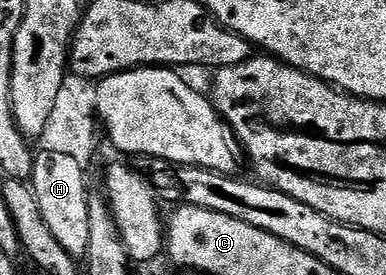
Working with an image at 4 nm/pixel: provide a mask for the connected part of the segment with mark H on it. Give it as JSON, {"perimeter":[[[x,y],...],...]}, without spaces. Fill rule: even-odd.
{"perimeter":[[[38,150],[35,154],[34,171],[30,182],[37,195],[38,207],[56,236],[61,247],[76,259],[86,258],[89,251],[89,190],[85,185],[85,167],[74,158],[52,151]]]}

